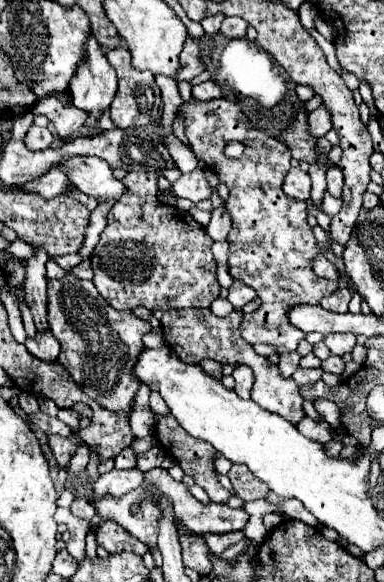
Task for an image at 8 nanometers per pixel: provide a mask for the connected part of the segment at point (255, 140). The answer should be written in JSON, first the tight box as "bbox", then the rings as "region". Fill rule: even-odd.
{"bbox":[179,98,337,354],"region":[[[225,98],[211,100],[211,102],[197,102],[191,100],[185,106],[179,108],[181,114],[185,116],[185,134],[193,146],[193,152],[199,160],[211,166],[211,170],[221,178],[223,184],[229,186],[231,196],[225,202],[225,208],[231,216],[231,232],[227,236],[227,242],[231,244],[229,248],[229,274],[233,280],[243,282],[245,286],[253,288],[257,296],[261,298],[259,310],[245,314],[241,320],[241,336],[249,344],[265,342],[277,348],[279,354],[285,352],[295,352],[297,344],[305,338],[305,332],[299,328],[293,328],[287,318],[287,310],[297,306],[297,304],[319,304],[325,296],[333,294],[337,290],[337,282],[319,278],[313,272],[313,258],[321,254],[321,246],[317,244],[317,238],[313,236],[311,226],[307,224],[307,204],[301,200],[293,200],[291,196],[285,196],[283,192],[283,178],[291,168],[291,152],[285,148],[285,144],[277,138],[267,136],[265,132],[257,130],[247,116],[241,112],[239,104],[233,104]],[[229,142],[241,142],[245,146],[245,152],[239,158],[229,158],[225,156],[225,146]]]}

